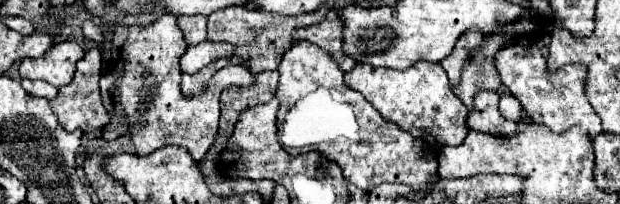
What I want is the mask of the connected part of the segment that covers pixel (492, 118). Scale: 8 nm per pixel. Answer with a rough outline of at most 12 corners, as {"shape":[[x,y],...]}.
{"shape":[[480,89],[468,127],[488,135],[514,135],[516,123],[500,117],[496,91]]}

